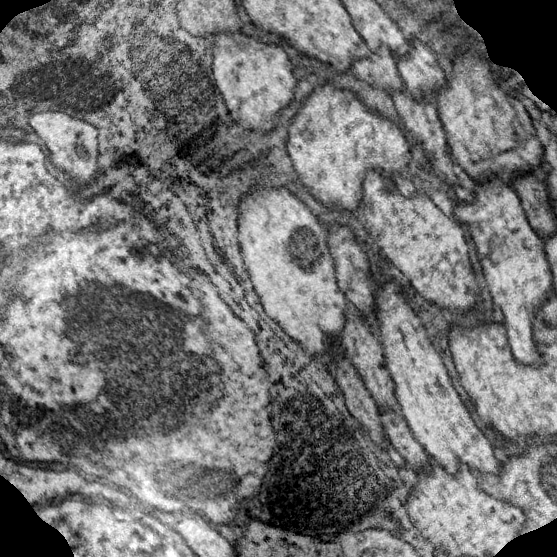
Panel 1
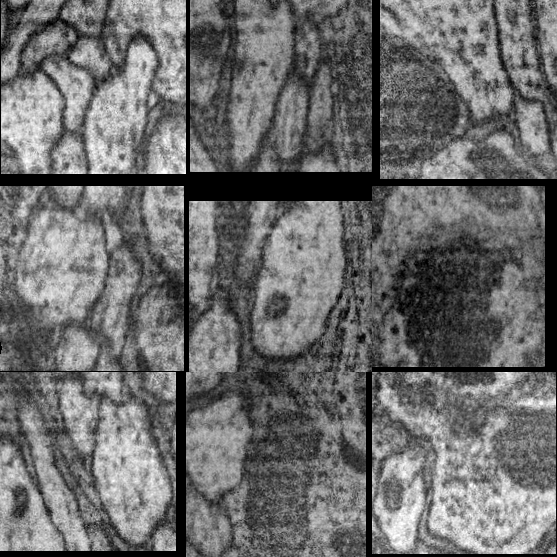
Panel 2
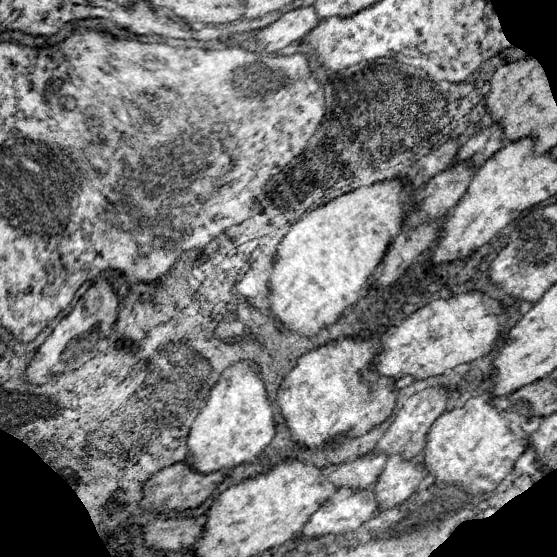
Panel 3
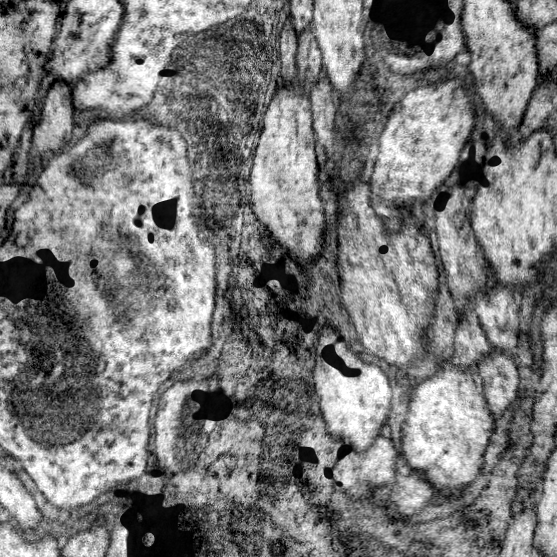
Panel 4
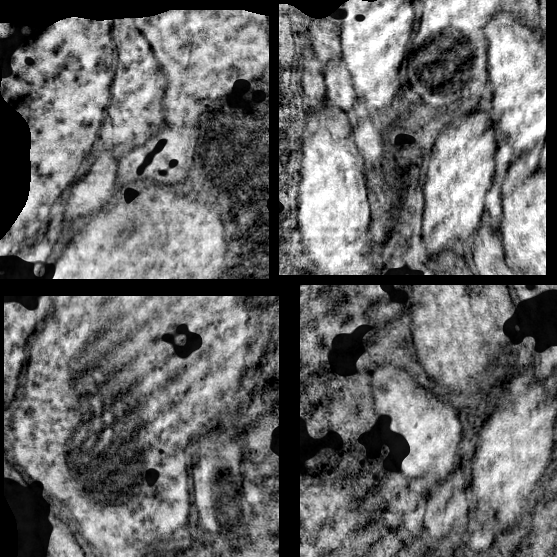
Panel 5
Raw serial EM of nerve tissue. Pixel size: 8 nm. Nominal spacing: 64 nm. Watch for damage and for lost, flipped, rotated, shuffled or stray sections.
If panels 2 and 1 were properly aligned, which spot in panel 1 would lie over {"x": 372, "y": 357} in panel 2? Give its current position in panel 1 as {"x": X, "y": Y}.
{"x": 162, "y": 257}

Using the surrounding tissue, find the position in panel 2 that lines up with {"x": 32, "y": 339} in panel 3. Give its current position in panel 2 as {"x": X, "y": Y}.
{"x": 431, "y": 515}

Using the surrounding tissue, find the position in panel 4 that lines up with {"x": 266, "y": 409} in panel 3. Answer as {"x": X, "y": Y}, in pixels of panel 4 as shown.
{"x": 367, "y": 376}

